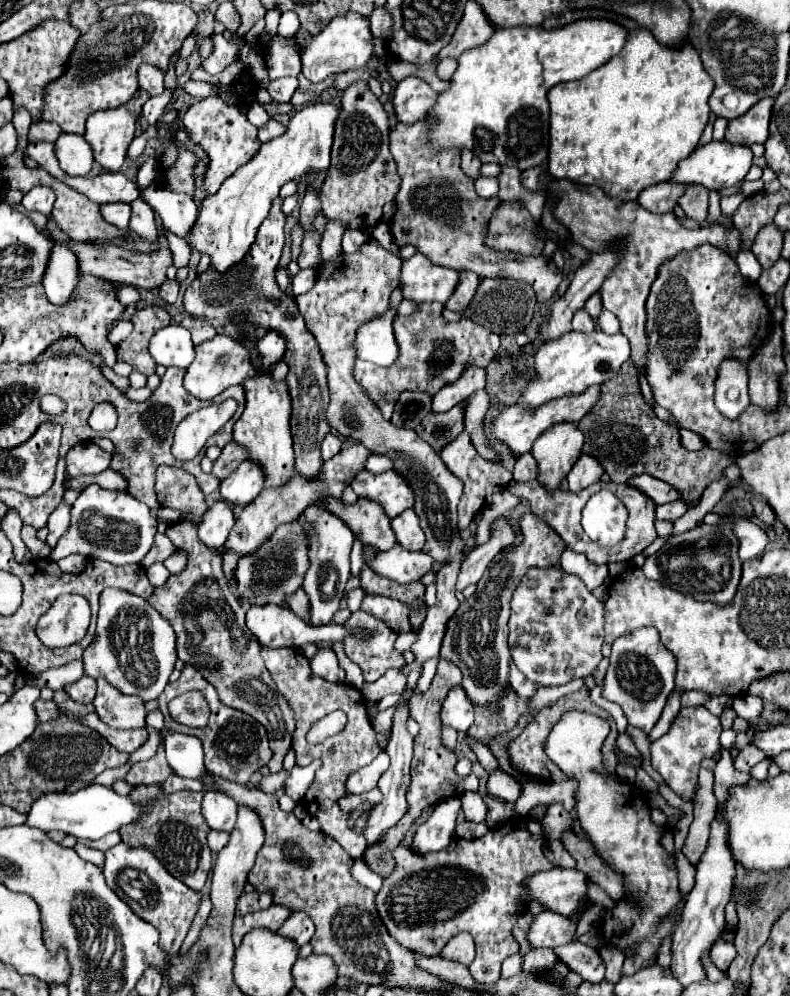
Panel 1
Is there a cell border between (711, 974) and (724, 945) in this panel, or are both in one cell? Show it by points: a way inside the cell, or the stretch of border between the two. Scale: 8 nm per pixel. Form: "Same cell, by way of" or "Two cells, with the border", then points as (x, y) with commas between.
Two cells, with the border (709, 952), (711, 956), (711, 961), (716, 965), (716, 968), (718, 968), (718, 970), (721, 970), (723, 973), (726, 974)

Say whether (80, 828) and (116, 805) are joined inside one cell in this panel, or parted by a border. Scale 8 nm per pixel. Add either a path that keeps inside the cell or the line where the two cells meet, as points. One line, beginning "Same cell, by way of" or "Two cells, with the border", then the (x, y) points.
Same cell, by way of (98, 816)

